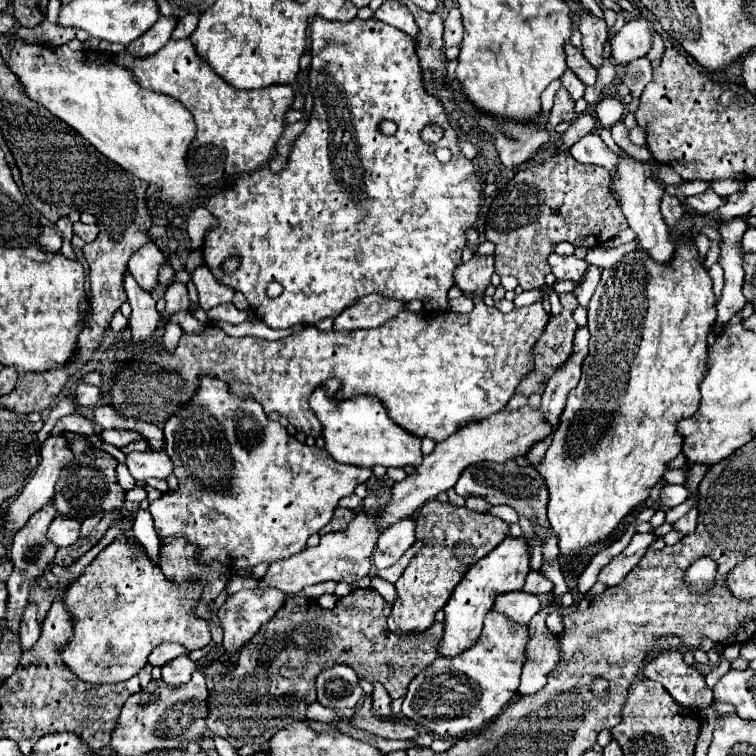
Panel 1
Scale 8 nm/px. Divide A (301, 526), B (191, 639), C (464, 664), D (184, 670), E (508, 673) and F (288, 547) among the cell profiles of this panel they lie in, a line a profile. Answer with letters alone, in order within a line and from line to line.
A F
B
C E
D

